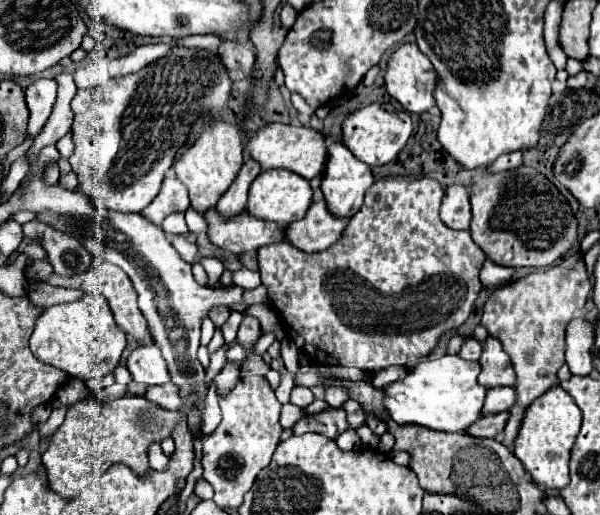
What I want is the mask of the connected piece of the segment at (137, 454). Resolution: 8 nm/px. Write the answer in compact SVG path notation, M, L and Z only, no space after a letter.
M125 394L113 402L89 398L73 404L43 454L43 466L51 488L63 498L73 498L81 488L97 482L111 464L127 464L143 476L149 470L147 446L153 440L161 442L167 438L179 416L183 414L167 412L153 402L131 394Z

